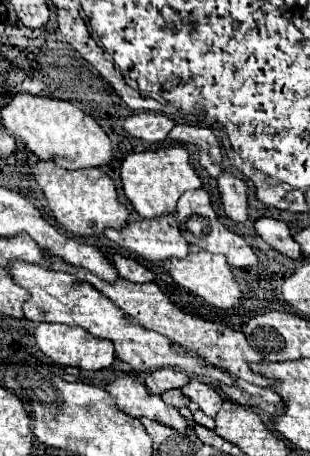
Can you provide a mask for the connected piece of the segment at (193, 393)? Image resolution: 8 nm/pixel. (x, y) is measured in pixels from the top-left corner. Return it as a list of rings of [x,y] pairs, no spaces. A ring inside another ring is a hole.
[[[190,380],[190,382],[182,388],[182,392],[184,392],[192,402],[196,402],[198,408],[200,408],[206,416],[210,416],[210,418],[214,418],[216,412],[222,408],[222,398],[220,398],[220,394],[218,394],[210,384],[204,384],[204,382],[198,382],[198,380]]]

